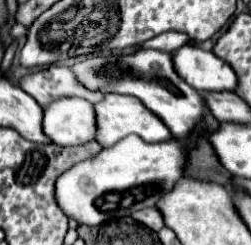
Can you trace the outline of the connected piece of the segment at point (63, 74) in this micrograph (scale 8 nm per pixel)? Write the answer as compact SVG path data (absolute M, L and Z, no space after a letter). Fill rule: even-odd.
M51 65L45 71L37 71L21 81L21 89L25 89L31 97L35 97L41 105L55 103L55 99L63 97L83 97L91 103L99 103L105 93L87 89L77 75L67 65Z

